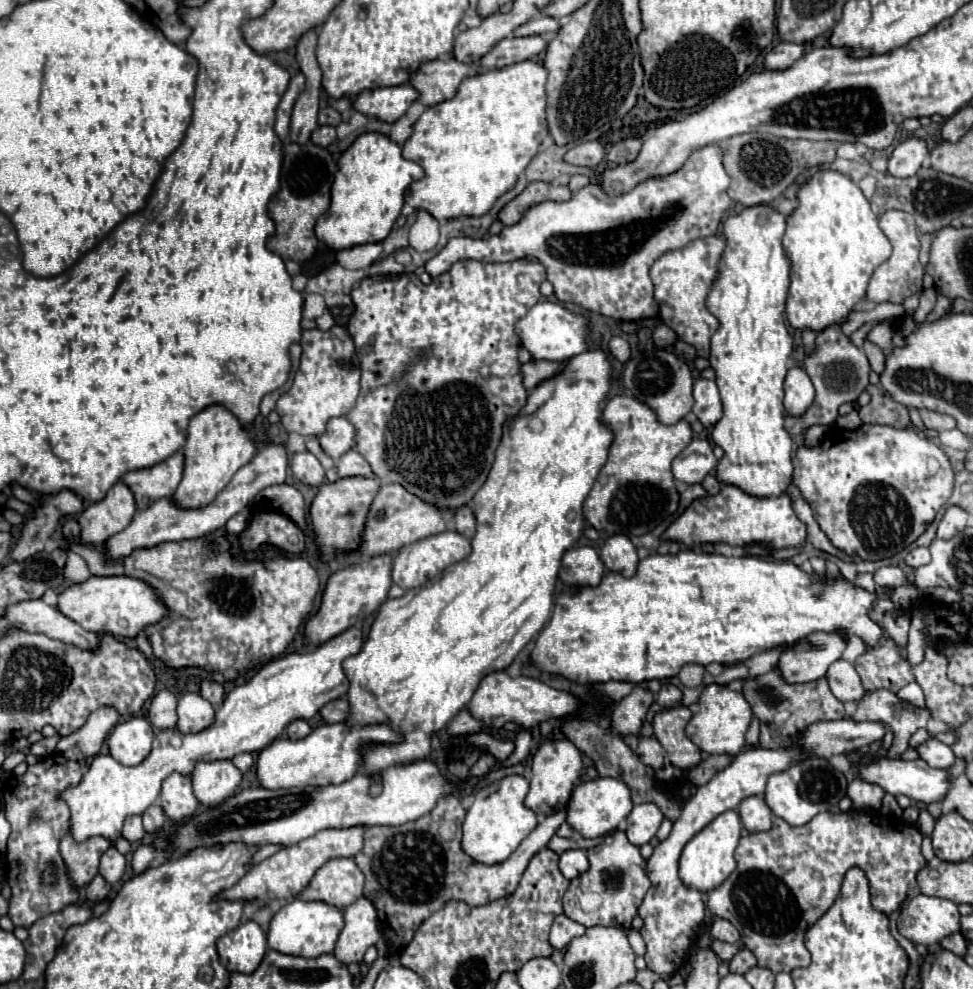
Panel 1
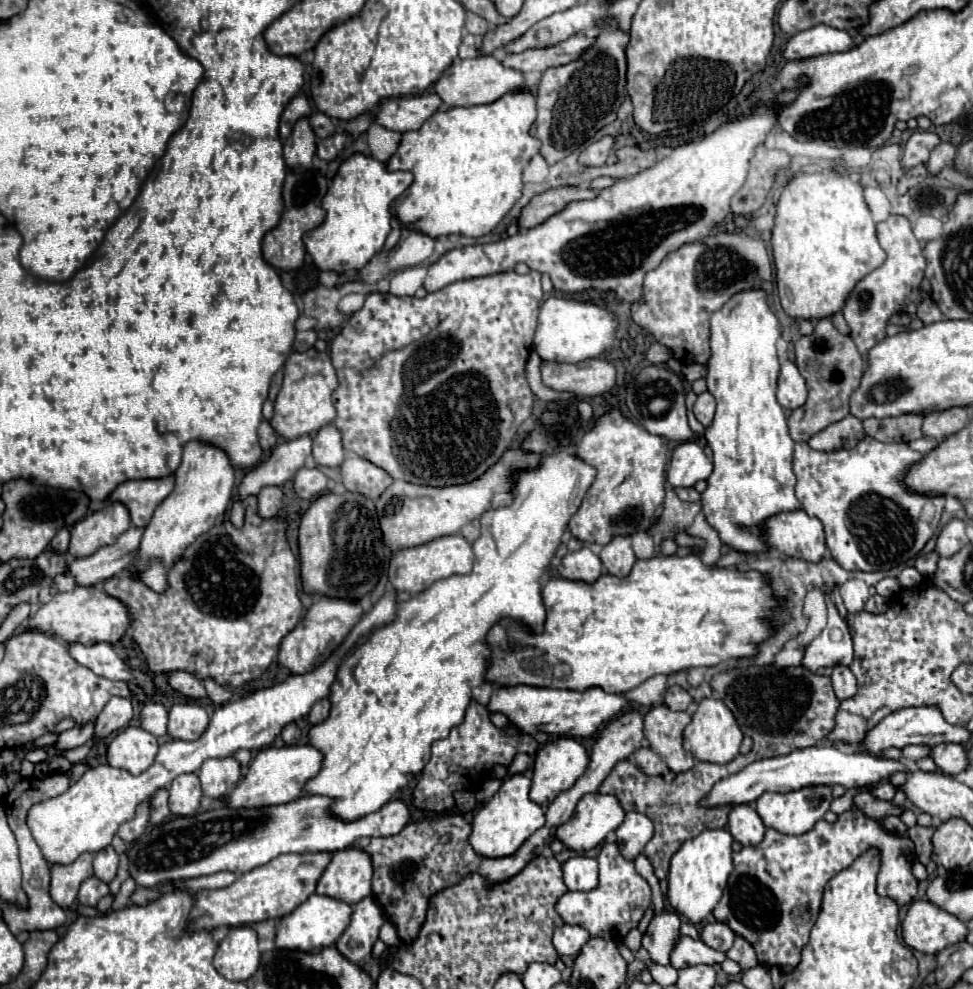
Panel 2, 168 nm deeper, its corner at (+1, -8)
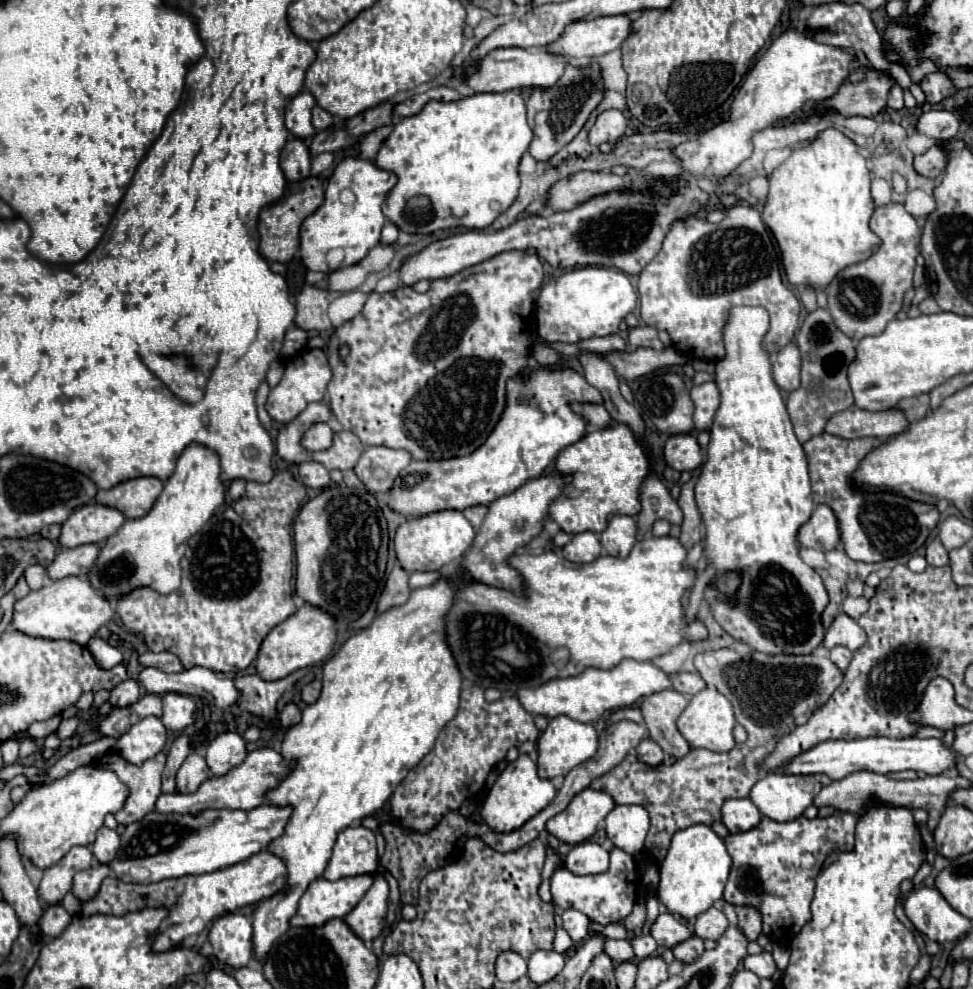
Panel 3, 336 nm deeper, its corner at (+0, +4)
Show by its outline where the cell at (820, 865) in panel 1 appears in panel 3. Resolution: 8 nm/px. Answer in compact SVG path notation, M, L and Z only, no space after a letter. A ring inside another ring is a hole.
M836 810L832 816L826 818L806 818L800 816L792 822L776 822L770 818L762 818L762 822L748 830L748 832L738 832L730 834L724 842L728 848L728 854L732 856L732 870L730 878L724 890L724 902L734 904L734 906L756 906L762 914L762 932L780 946L788 946L790 940L802 930L804 924L810 922L810 902L814 896L814 884L816 884L816 874L820 872L826 856L830 852L848 852L854 846L854 828L856 822L860 820L860 814L848 814L842 810Z

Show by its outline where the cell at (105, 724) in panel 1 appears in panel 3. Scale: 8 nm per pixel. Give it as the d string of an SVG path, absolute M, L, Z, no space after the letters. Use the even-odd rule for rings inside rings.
M124 680L110 692L112 708L126 708L140 698L140 688L136 680Z

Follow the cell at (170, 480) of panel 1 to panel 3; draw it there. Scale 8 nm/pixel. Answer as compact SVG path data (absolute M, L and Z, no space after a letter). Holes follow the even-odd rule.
M138 476L120 482L110 490L98 490L96 502L118 508L126 518L142 518L162 492L164 482L154 476Z

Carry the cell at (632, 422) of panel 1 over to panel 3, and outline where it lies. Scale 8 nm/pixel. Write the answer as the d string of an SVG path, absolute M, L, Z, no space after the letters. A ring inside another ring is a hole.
M612 424L588 432L578 442L566 446L556 458L556 470L574 476L562 496L550 506L550 516L568 534L604 532L608 518L616 514L640 514L640 486L650 474L646 442L642 442L628 424Z

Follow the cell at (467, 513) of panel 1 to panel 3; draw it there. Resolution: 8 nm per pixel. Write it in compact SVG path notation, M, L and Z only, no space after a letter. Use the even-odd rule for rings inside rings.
M472 506L472 508L464 510L464 516L472 522L474 530L478 530L480 524L482 524L482 520L484 520L484 516L486 516L486 512L488 512L486 506Z

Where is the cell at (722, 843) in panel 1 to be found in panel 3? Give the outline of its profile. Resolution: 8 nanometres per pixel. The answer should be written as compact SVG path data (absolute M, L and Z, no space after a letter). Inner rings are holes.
M688 826L674 834L670 850L660 866L658 900L666 904L670 914L678 914L680 918L694 918L722 898L728 872L730 854L724 846L724 840L710 826Z

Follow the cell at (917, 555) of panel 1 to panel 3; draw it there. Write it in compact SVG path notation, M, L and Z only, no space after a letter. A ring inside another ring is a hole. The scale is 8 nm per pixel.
M936 538L926 546L926 560L930 566L946 566L948 564L948 550Z

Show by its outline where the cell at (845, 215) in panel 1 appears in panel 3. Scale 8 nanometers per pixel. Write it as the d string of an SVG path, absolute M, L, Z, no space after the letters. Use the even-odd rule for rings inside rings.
M824 130L814 146L792 152L770 178L770 194L762 220L772 230L792 286L826 288L844 266L870 258L880 238L870 230L874 200L870 196L870 170L858 146L842 132Z

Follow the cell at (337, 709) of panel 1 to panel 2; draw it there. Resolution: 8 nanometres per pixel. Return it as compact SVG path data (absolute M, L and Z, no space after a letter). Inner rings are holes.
M321 698L313 704L313 708L309 710L309 722L311 724L319 724L323 722L327 716L329 716L329 708L331 708L331 702L329 698Z

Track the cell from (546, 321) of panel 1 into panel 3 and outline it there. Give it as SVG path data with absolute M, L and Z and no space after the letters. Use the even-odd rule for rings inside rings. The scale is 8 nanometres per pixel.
M586 266L566 272L550 280L536 300L538 336L546 342L578 342L594 336L610 336L618 332L618 324L626 314L634 312L638 294L624 272L604 266Z

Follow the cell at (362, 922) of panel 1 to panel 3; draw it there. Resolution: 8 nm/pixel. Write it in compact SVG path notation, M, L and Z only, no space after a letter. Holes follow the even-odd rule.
M376 874L364 898L344 918L344 922L352 928L352 932L366 944L370 944L384 928L386 900L388 900L388 882L382 874Z

